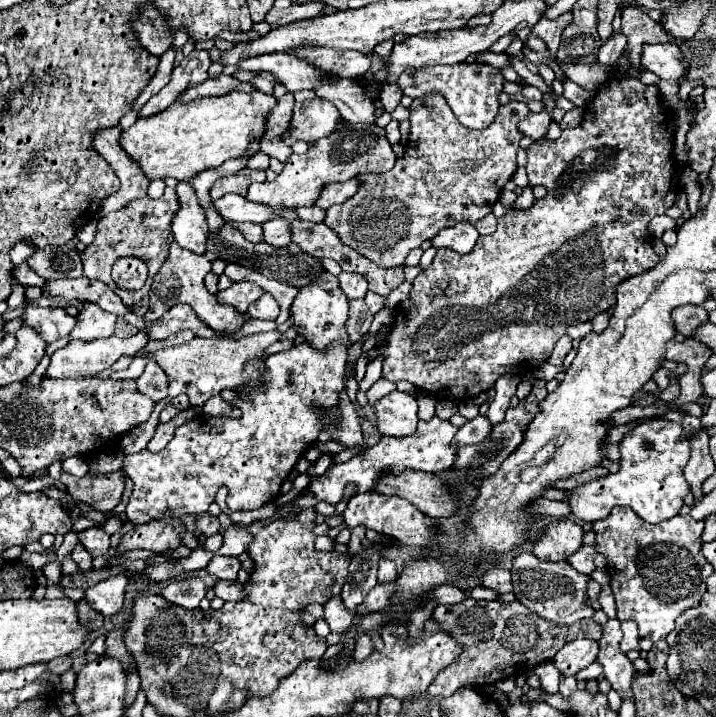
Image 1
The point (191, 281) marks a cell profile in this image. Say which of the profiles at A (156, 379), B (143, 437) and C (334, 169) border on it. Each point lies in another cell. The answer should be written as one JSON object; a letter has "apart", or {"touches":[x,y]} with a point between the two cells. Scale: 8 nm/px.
{"A":"apart","B":{"touches":[224,337]},"C":"apart"}

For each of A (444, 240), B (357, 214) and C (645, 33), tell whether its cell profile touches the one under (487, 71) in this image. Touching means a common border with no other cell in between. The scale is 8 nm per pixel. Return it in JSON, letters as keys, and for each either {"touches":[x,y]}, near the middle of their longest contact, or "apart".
{"A":"apart","B":{"touches":[454,113]},"C":"apart"}

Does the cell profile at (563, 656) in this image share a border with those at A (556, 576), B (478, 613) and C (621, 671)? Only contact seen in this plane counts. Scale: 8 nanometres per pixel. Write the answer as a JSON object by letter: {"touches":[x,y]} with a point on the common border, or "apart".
{"A":"apart","B":{"touches":[572,641]},"C":{"touches":[598,649]}}

